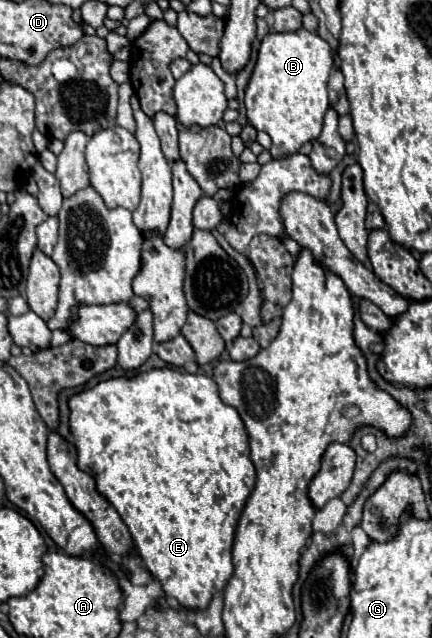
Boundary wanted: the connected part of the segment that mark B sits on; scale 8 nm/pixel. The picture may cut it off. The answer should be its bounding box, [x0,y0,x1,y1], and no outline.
[245,29,333,159]

